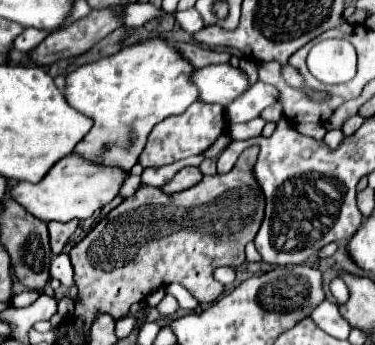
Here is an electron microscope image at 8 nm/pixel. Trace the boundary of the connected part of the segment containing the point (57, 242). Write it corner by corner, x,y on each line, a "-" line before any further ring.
70,220
70,222
50,222
48,224
48,232
50,232
50,246
54,254
60,254
62,248
66,246
68,238
74,234
78,226
78,220

